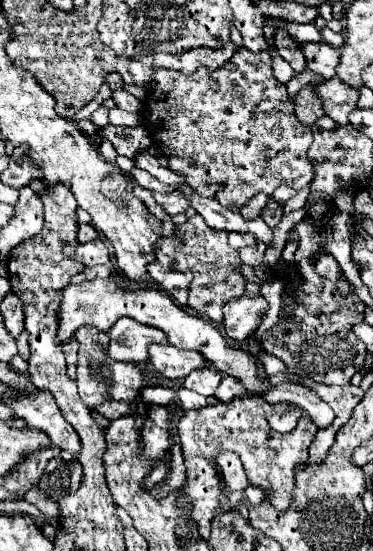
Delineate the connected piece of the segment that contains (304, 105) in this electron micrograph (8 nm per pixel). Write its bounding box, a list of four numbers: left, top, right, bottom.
[296,85,324,125]

